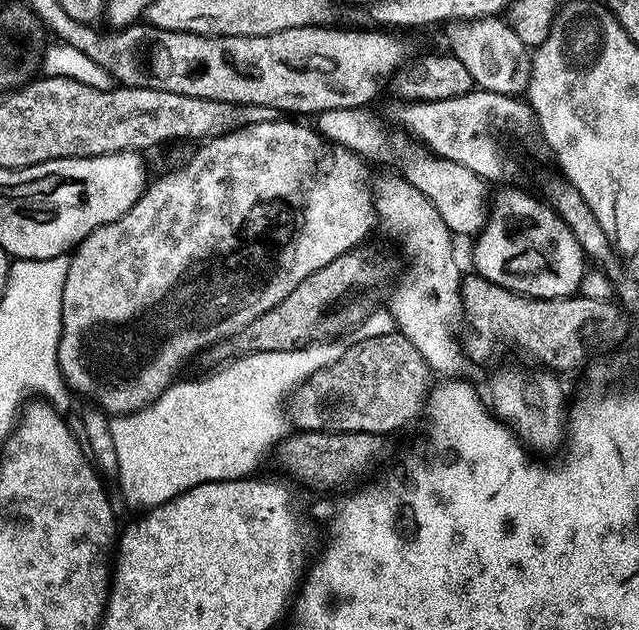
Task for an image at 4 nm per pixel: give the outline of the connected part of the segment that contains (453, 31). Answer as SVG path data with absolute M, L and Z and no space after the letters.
M500 16L478 17L450 24L448 29L448 48L467 66L467 71L471 71L476 88L508 97L516 97L528 90L533 70L531 49L515 35L507 20Z

